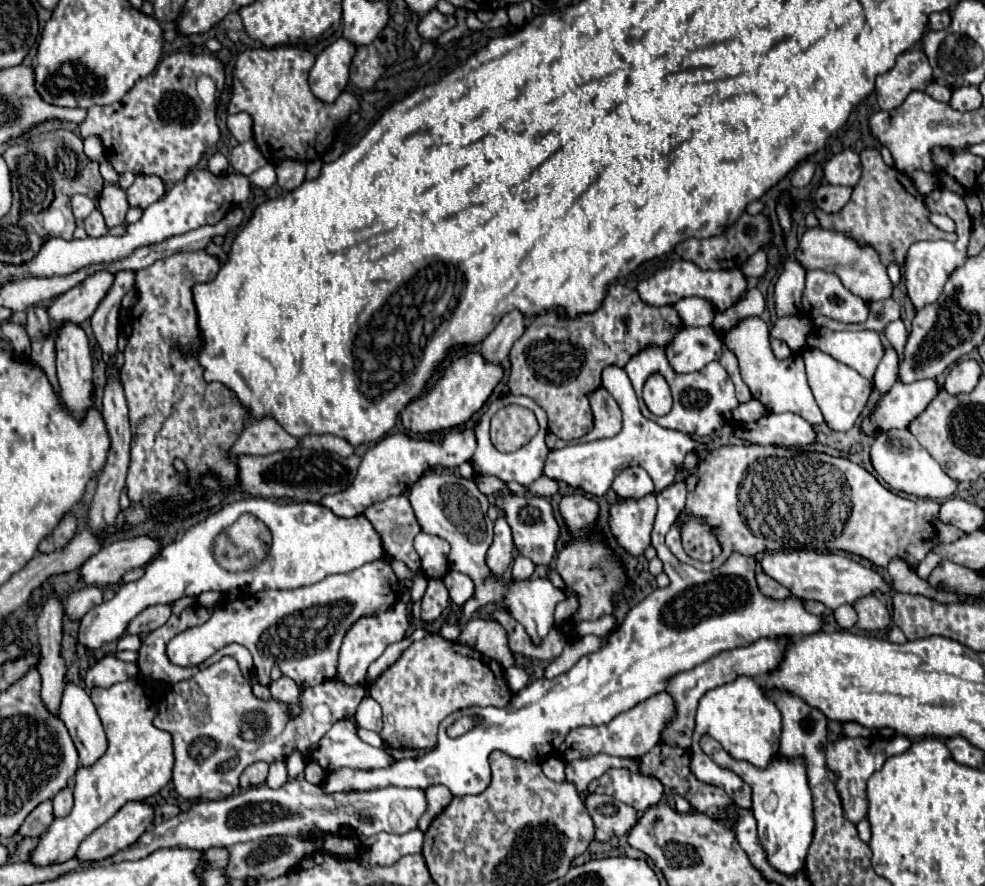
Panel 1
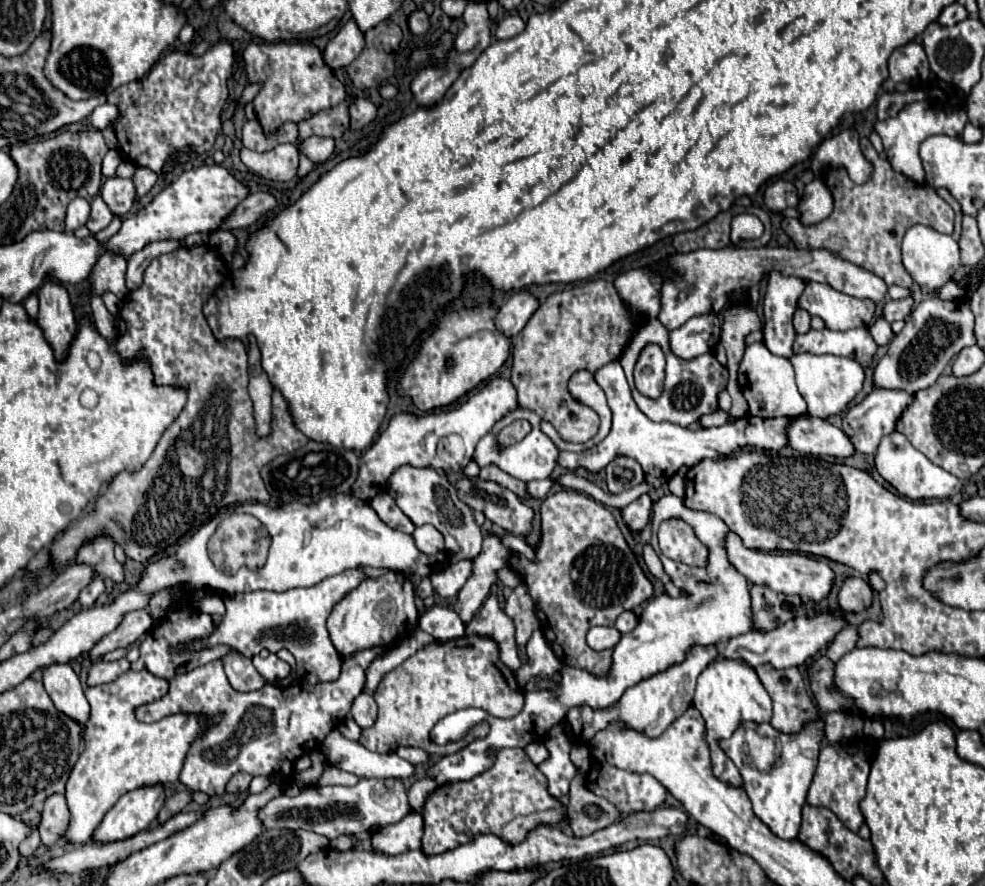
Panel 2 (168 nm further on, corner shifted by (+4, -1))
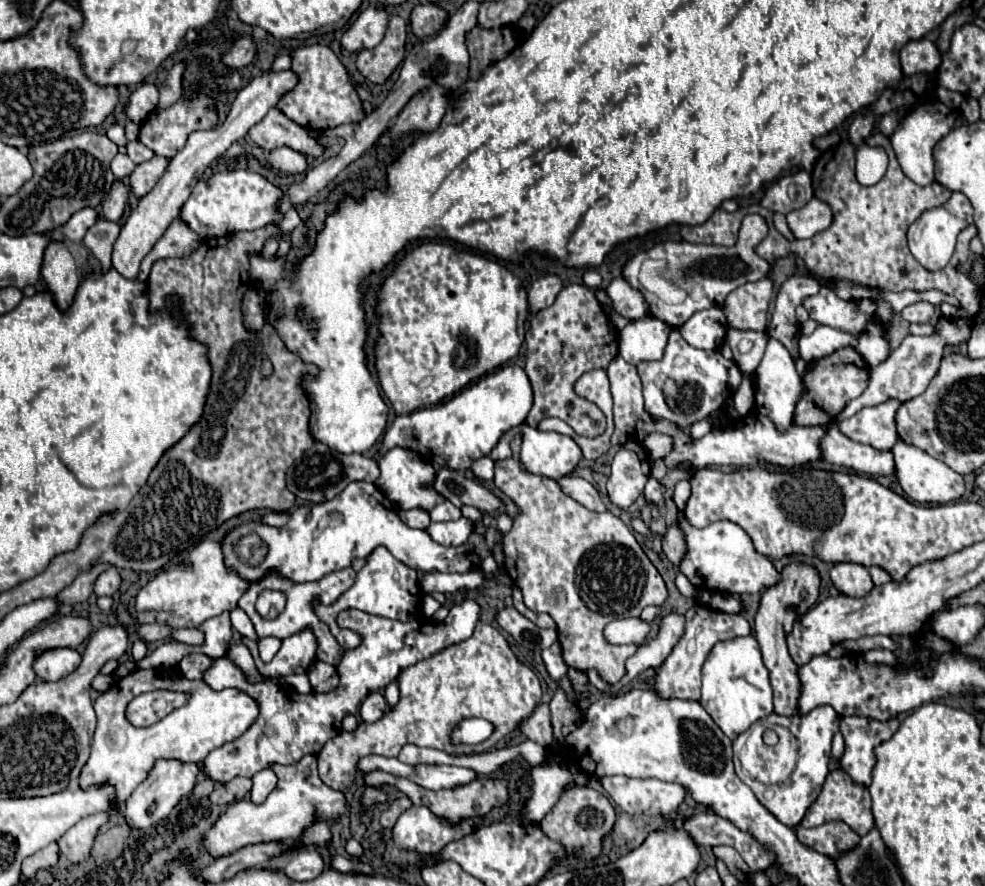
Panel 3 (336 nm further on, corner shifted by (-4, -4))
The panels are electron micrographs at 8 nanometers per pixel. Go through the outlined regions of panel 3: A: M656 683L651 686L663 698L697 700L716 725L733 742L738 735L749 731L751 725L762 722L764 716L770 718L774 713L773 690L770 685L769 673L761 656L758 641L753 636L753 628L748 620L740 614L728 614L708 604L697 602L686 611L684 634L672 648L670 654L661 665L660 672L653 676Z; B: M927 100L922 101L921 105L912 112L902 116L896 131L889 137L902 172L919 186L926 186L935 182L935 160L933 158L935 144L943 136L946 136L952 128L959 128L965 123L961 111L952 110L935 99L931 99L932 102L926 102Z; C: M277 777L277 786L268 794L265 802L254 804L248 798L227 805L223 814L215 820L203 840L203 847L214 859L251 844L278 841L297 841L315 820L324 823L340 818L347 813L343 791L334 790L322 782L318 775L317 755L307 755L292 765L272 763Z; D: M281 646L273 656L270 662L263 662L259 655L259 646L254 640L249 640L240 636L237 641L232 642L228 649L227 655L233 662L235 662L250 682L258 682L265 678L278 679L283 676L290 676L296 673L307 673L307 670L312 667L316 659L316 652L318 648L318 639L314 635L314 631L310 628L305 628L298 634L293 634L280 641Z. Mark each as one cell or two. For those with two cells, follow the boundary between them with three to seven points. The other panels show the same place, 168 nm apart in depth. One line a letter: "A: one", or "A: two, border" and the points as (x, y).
A: two, border (752, 635), (723, 639), (707, 653), (700, 671), (699, 701)
B: one
C: one
D: two, border (237, 641), (247, 648), (256, 669), (263, 676)

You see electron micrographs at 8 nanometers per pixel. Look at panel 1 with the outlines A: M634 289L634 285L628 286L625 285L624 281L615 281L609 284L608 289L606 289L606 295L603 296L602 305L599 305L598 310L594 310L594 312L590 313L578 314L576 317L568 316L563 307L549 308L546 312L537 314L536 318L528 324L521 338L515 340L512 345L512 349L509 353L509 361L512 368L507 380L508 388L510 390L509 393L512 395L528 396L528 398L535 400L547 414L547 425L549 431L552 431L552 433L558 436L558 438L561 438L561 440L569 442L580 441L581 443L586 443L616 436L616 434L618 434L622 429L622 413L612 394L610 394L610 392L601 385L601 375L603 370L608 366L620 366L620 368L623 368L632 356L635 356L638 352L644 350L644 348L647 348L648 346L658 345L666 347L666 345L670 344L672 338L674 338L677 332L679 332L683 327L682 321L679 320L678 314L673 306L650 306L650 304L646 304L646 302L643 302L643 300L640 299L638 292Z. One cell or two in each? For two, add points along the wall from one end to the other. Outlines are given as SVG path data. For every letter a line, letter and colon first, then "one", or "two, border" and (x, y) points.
A: two, border (600, 385), (587, 396), (592, 412), (593, 426), (578, 440)

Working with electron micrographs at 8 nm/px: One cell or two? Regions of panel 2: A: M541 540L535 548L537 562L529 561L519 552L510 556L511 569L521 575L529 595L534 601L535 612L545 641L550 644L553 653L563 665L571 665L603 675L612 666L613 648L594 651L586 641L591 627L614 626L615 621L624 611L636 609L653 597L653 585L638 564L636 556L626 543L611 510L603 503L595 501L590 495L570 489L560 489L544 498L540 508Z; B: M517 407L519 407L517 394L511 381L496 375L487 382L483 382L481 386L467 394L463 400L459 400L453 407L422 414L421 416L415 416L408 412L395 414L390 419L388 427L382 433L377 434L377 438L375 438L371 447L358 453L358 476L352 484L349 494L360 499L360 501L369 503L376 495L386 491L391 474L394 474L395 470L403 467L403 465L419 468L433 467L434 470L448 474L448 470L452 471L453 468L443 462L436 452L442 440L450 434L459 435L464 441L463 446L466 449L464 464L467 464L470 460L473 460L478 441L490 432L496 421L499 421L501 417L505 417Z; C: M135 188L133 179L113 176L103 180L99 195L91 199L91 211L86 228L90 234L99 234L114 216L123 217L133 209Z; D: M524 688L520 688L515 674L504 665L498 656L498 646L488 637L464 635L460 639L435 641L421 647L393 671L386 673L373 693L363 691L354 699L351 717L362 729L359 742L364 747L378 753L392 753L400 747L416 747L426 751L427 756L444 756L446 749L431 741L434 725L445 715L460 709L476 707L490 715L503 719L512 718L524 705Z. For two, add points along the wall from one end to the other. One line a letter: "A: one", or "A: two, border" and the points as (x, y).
A: one
B: one
C: two, border (99, 193), (101, 199), (115, 215)
D: two, border (372, 693), (377, 706), (377, 718), (372, 725), (362, 729)

